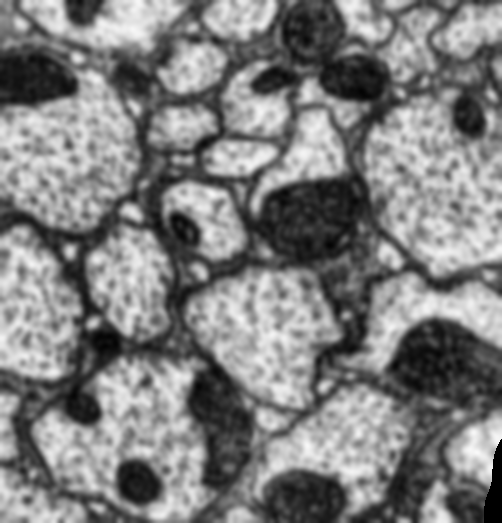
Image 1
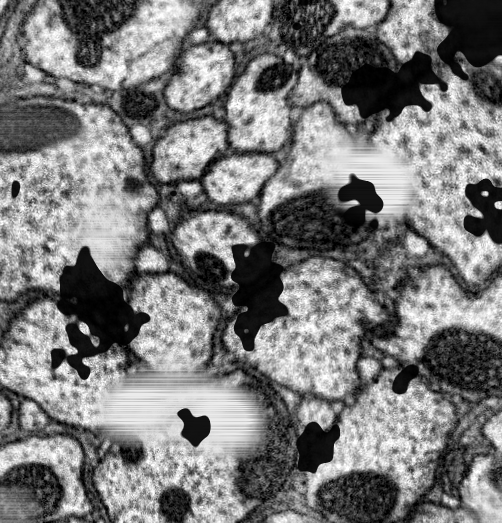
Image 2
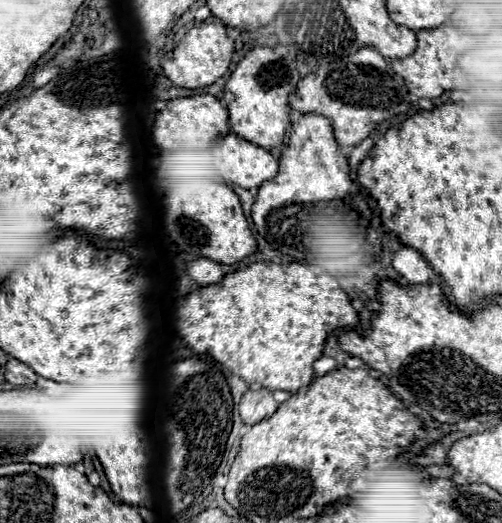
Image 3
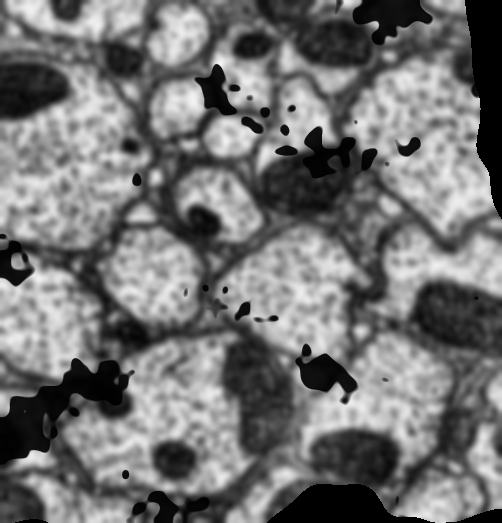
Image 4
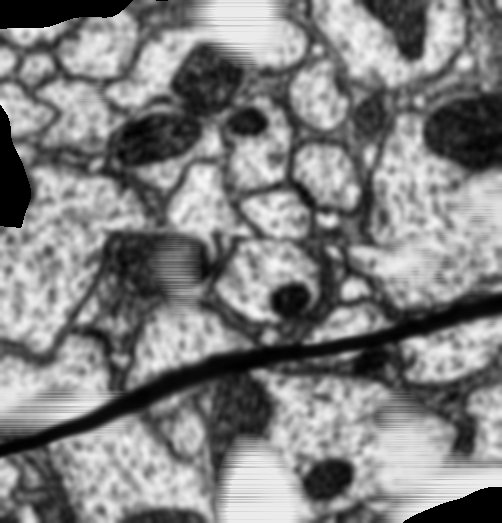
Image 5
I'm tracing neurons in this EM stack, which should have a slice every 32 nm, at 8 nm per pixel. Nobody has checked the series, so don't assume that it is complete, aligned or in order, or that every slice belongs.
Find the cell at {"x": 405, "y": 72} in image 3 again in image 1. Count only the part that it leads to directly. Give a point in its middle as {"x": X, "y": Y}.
{"x": 407, "y": 54}

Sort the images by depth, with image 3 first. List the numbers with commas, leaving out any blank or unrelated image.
3, 1, 5, 4, 2

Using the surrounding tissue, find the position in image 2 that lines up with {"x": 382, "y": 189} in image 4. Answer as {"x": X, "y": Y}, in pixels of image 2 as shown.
{"x": 408, "y": 227}

